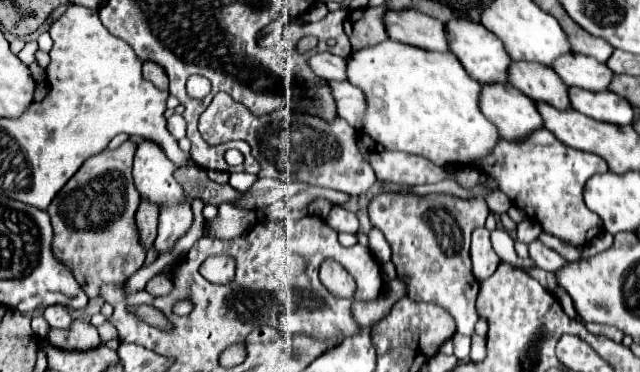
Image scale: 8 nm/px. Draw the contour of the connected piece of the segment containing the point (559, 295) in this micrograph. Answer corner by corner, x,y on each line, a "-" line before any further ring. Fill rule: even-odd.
560,287
554,291
554,295
556,295
556,299
560,301
560,305
564,307
564,311
568,313
568,317
576,319
576,317
578,317
578,313
576,313
576,309
574,309
574,305
572,305
572,299
570,299
570,295
568,295
564,289
560,289

